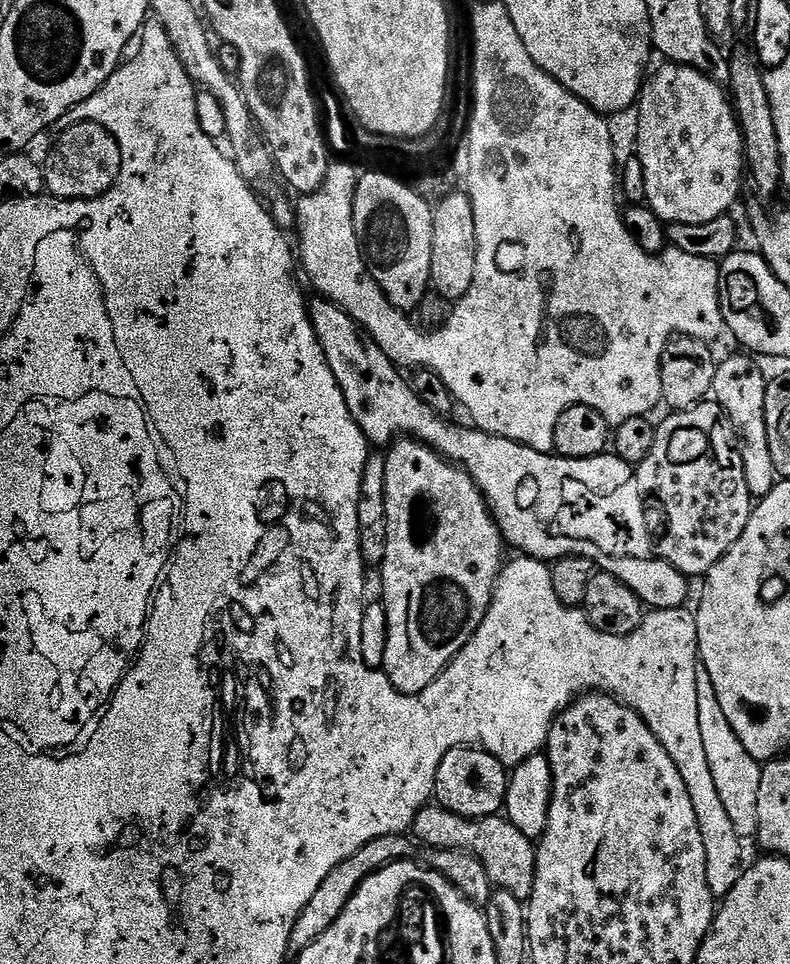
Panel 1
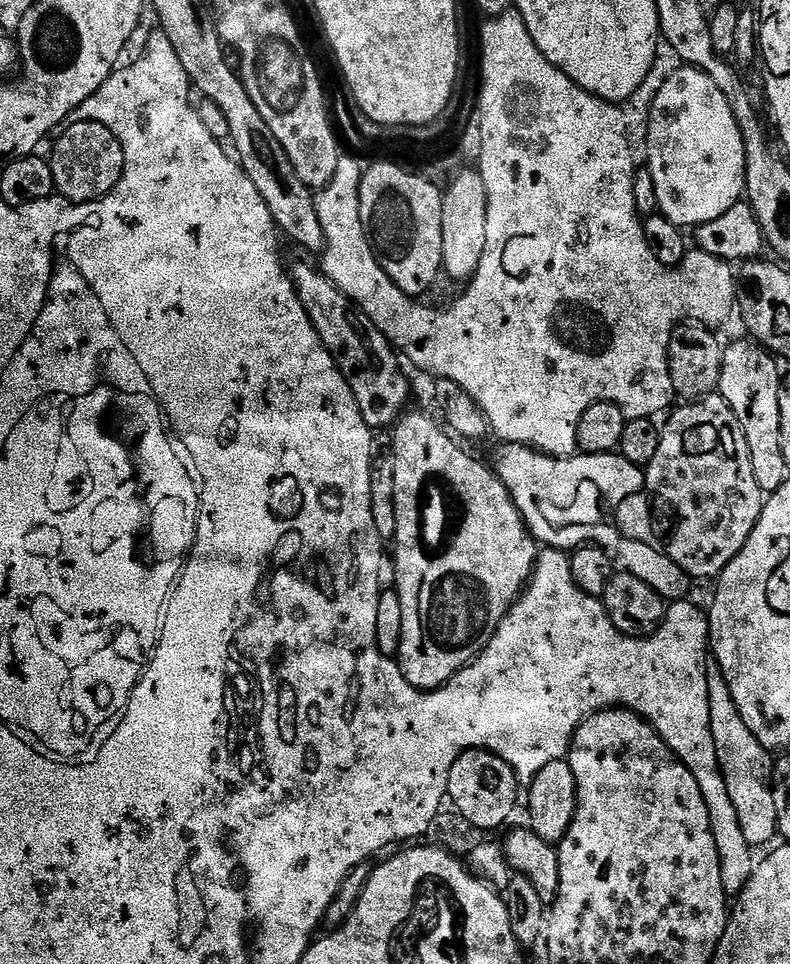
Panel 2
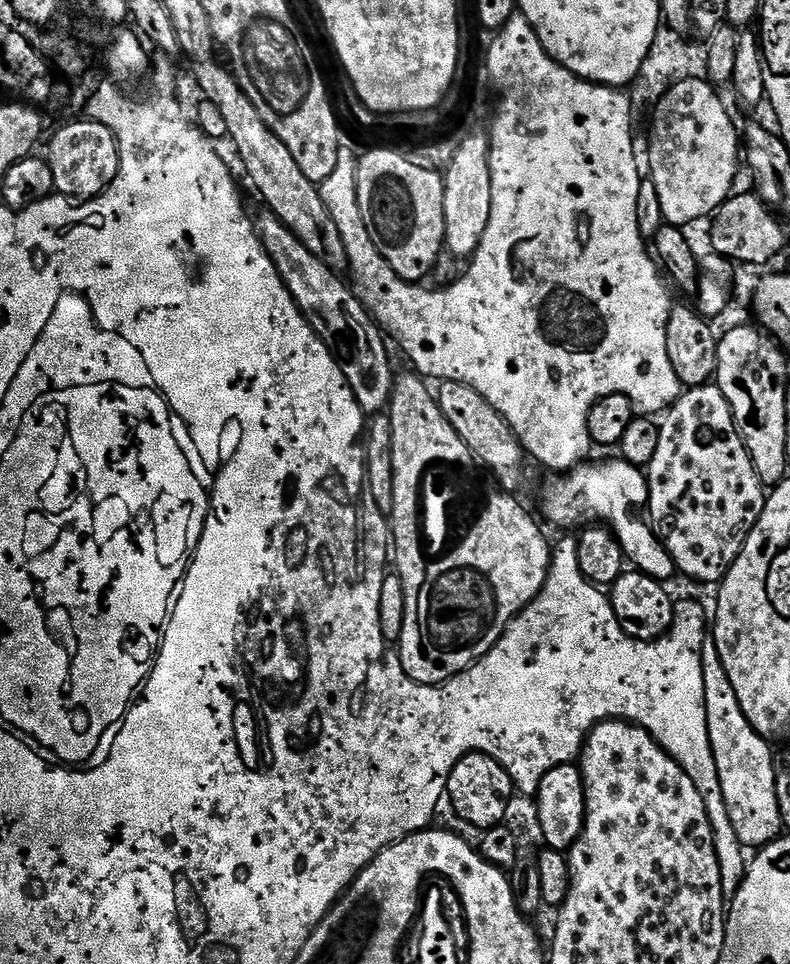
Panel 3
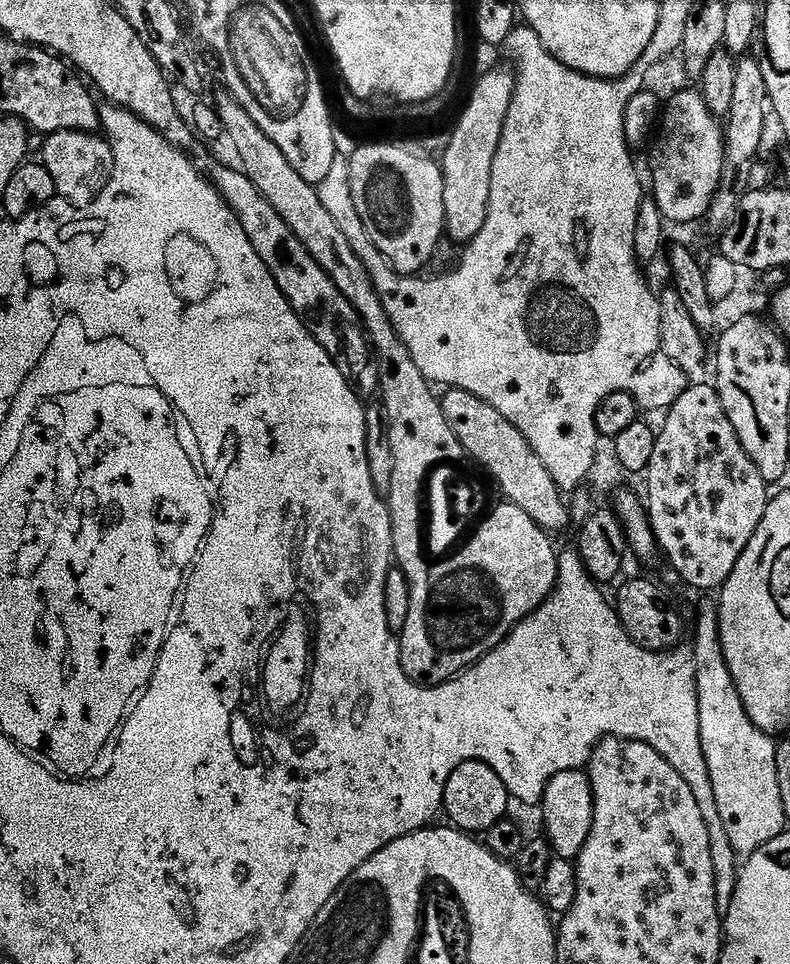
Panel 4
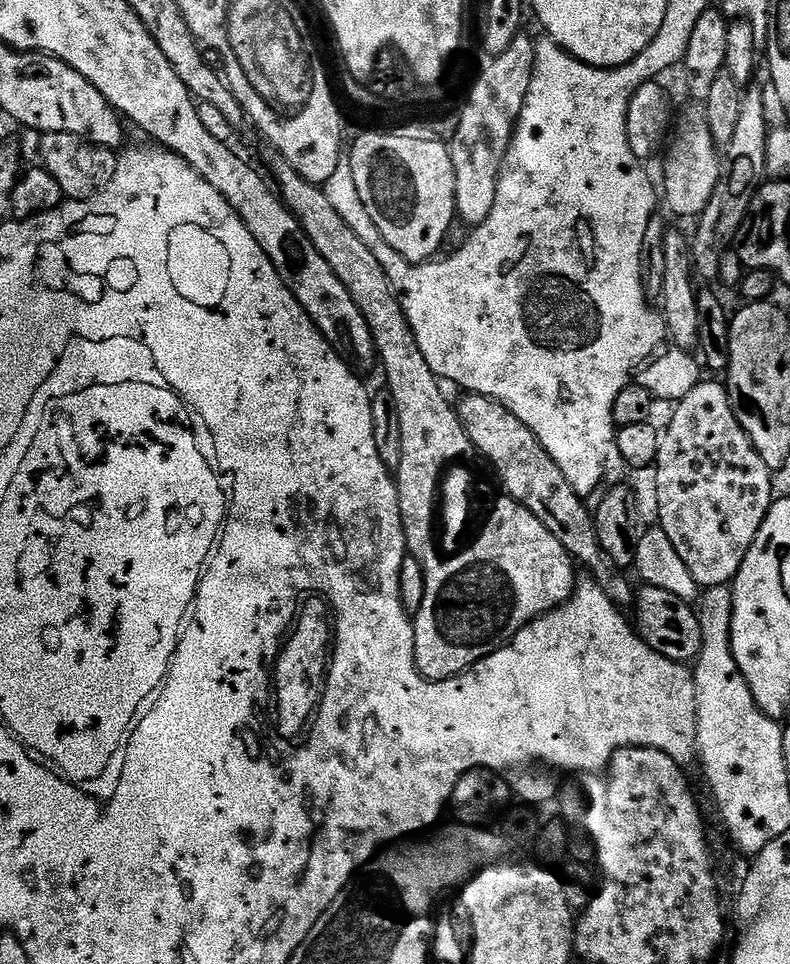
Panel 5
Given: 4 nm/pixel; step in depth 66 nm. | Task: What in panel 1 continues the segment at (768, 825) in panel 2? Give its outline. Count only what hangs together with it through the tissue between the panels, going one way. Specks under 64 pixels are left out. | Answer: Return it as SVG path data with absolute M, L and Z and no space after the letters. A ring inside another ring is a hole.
M703 670L698 674L698 726L702 726L702 746L706 746L706 758L710 761L710 774L714 774L714 786L718 786L718 798L722 798L726 814L730 814L734 830L742 838L755 837L760 831L758 786L762 764L748 753L738 734L734 734L718 704L714 682L710 682L710 674Z

